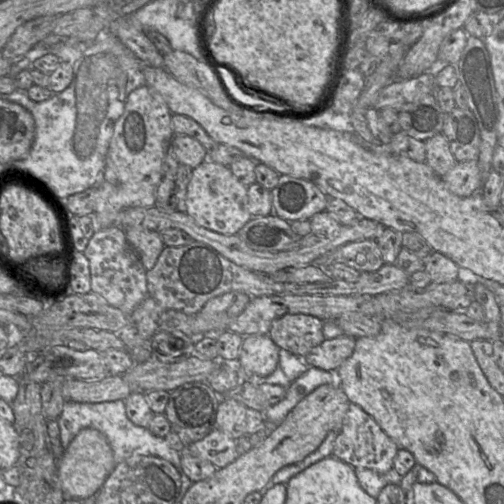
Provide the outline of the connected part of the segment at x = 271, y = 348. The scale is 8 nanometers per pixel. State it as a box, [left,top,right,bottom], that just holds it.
[236,334,279,377]

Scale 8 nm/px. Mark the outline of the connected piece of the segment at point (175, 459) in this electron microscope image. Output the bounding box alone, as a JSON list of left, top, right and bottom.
[56,400,191,493]

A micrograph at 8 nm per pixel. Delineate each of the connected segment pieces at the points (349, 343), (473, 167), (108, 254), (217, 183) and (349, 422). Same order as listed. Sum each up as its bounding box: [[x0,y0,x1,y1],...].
[[304,334,356,371],[441,160,482,197],[83,226,147,313],[185,160,252,235],[332,404,399,473]]

